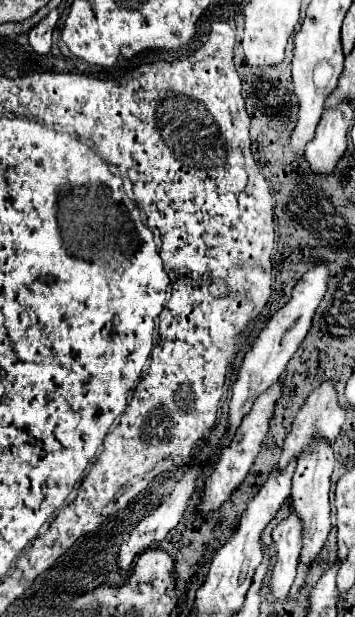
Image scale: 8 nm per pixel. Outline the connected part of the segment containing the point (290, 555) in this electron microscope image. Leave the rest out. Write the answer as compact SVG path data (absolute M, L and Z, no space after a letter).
M288 498L288 516L282 518L272 532L274 540L274 572L272 572L272 582L270 582L270 592L278 600L288 598L288 590L296 578L296 566L300 560L300 550L302 550L302 530L304 524L300 516L294 510L292 498Z

